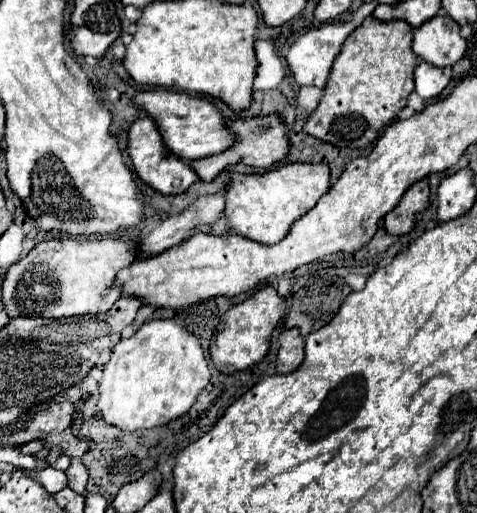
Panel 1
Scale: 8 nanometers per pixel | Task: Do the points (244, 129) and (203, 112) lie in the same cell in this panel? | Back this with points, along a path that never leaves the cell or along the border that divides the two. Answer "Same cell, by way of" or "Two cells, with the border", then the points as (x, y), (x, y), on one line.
Two cells, with the border (191, 163), (200, 158), (219, 154), (234, 146), (236, 141), (235, 134), (227, 127), (228, 121)

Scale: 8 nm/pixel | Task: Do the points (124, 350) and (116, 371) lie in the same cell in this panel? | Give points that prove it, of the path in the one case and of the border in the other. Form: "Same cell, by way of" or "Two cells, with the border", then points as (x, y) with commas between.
Same cell, by way of (121, 361)

